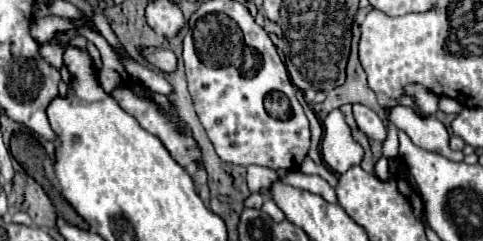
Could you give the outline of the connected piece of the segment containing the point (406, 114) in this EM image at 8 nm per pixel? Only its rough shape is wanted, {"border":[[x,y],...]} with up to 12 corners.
{"border":[[394,106],[388,116],[416,146],[454,162],[448,130],[434,116],[420,118],[410,106]]}

